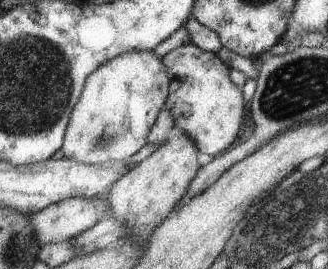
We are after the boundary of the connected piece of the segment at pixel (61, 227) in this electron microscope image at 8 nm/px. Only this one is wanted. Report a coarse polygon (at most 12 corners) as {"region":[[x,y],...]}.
{"region":[[69,198],[30,214],[42,246],[76,236],[107,200]]}

